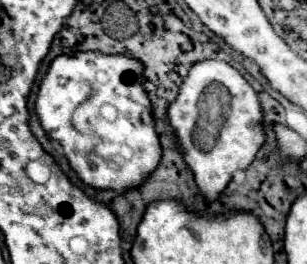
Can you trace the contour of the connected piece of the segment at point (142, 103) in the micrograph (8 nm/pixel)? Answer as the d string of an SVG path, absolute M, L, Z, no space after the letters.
M73 52L57 56L39 86L35 112L43 130L63 144L69 166L91 188L115 188L123 194L123 188L141 188L139 180L159 166L161 146L153 126L151 102L141 80L131 80L131 73L141 75L143 70L139 60L128 56Z

